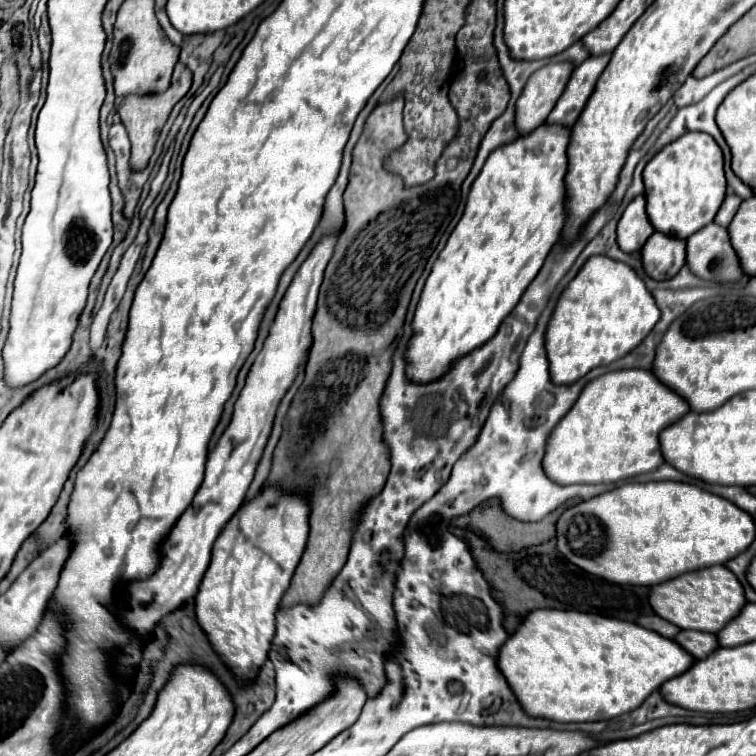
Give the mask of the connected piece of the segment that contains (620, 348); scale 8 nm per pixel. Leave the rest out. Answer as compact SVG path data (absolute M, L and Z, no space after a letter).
M592 255L560 293L546 329L550 381L570 385L590 369L608 365L630 353L658 323L660 311L644 281L626 263Z

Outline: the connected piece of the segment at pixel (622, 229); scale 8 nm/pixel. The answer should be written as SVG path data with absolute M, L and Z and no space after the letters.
M642 195L634 197L624 209L618 227L616 227L616 243L624 253L636 251L646 243L646 239L654 233L650 221L646 219L646 201Z

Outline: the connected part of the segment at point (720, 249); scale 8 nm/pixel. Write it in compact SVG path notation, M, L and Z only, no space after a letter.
M716 223L686 239L686 265L694 275L716 283L732 283L744 275L730 247L728 231Z

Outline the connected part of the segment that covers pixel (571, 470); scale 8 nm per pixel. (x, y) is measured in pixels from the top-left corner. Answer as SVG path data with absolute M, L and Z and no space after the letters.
M646 369L604 373L586 383L570 413L550 431L542 469L560 485L616 483L654 471L664 463L658 443L660 431L688 411L688 403Z

